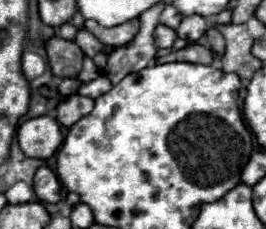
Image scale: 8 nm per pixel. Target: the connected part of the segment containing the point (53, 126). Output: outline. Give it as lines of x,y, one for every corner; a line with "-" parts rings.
38,116
38,118
26,120
18,128
18,142
26,156
46,160
62,144
60,124
52,116

